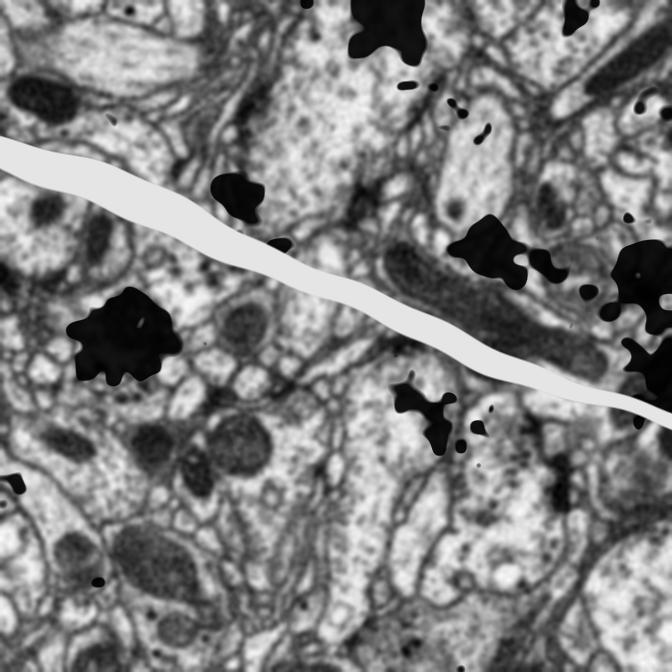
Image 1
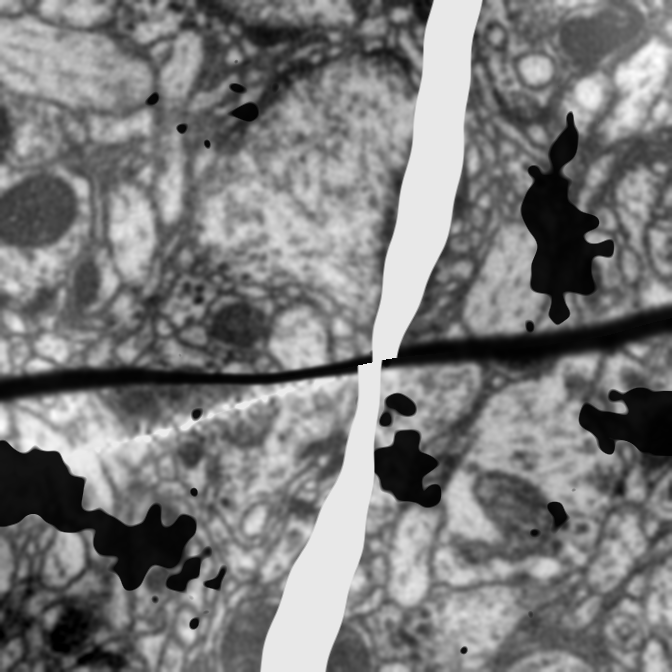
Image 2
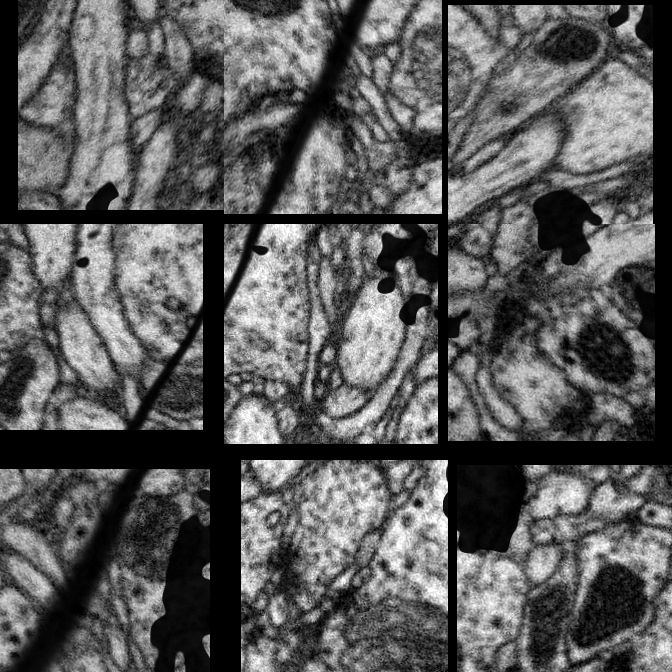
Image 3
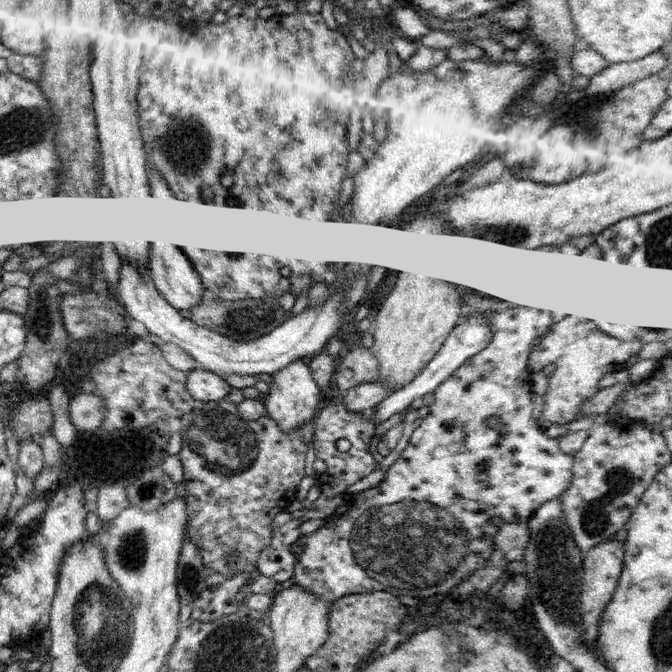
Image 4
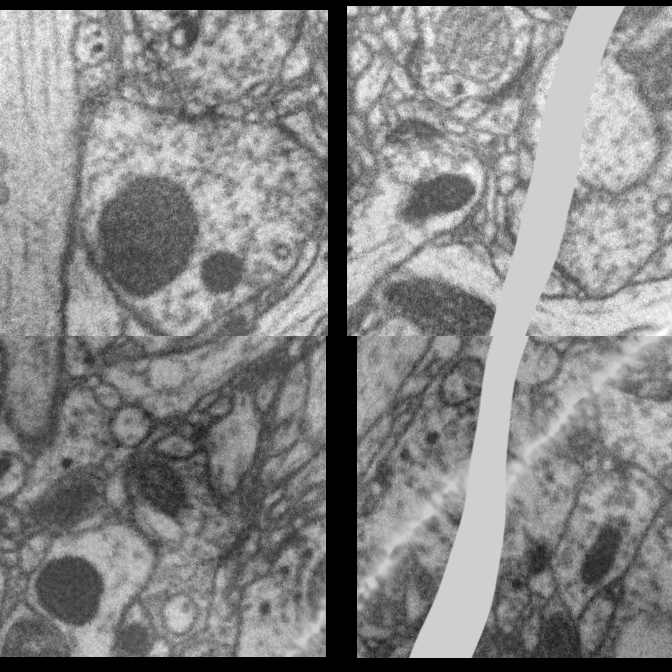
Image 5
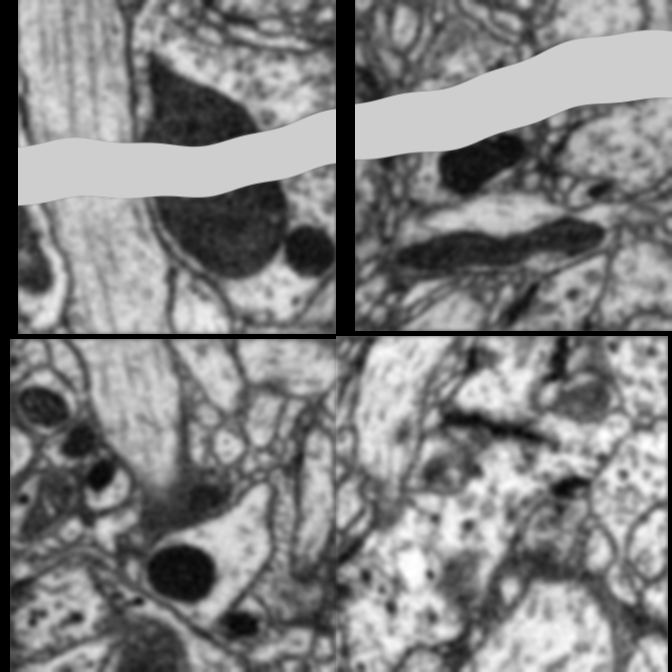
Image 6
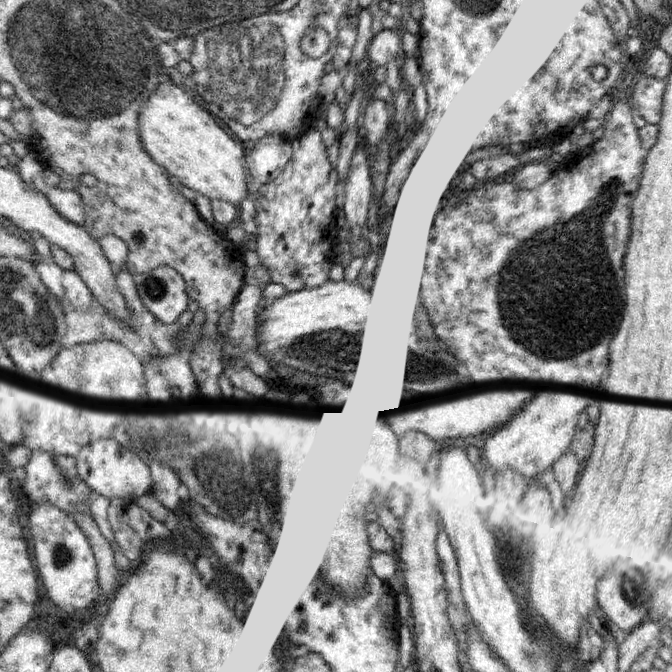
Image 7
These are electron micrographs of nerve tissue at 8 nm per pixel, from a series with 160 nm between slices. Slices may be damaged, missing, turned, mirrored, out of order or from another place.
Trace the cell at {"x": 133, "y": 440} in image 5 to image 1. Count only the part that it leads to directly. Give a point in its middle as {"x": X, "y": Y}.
{"x": 253, "y": 383}

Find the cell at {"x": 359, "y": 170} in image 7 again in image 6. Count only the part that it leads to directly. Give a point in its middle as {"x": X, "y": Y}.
{"x": 405, "y": 23}

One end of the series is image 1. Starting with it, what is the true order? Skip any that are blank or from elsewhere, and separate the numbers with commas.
1, 2, 3, 4, 5, 6, 7

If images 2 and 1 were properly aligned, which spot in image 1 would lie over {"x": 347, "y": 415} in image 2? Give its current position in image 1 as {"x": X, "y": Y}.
{"x": 343, "y": 443}

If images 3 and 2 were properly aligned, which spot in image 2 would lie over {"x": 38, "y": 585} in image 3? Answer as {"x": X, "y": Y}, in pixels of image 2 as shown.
{"x": 49, "y": 415}

